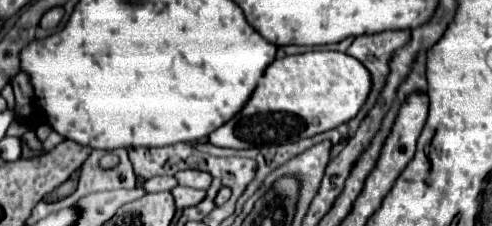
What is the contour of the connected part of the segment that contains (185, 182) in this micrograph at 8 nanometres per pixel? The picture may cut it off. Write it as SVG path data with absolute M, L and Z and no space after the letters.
M183 170L183 172L175 174L175 178L181 186L199 188L199 190L207 190L211 184L211 176L207 172L201 172L201 170Z

